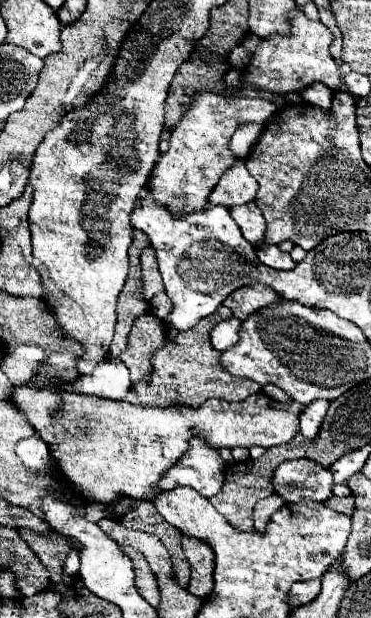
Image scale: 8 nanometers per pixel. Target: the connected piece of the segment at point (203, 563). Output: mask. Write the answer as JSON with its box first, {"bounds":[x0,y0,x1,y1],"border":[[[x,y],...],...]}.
{"bounds":[183,534,215,598],"border":[[[183,534],[183,550],[191,564],[191,582],[187,590],[199,598],[207,598],[207,594],[211,594],[215,586],[213,582],[215,552],[205,542],[199,542],[197,538],[187,538],[187,534]]]}

